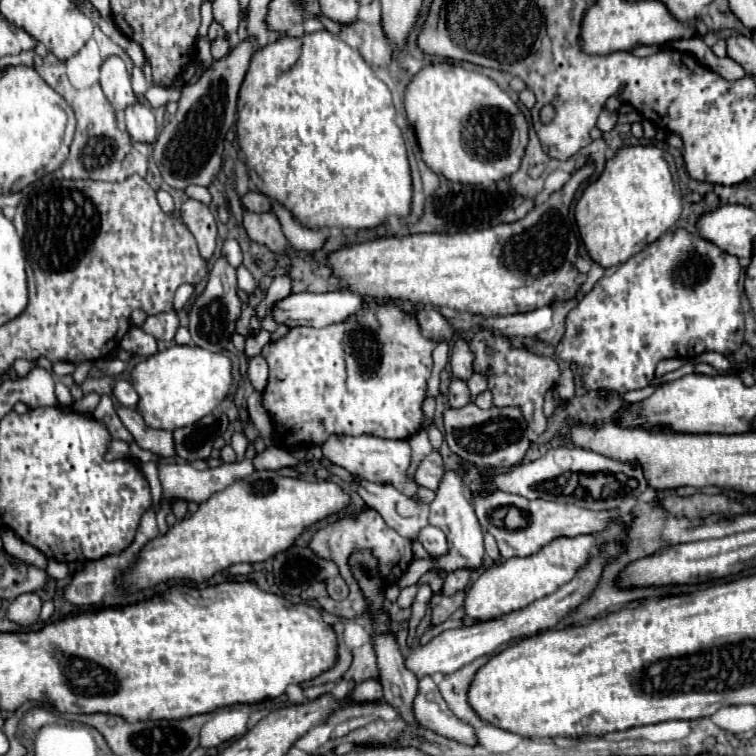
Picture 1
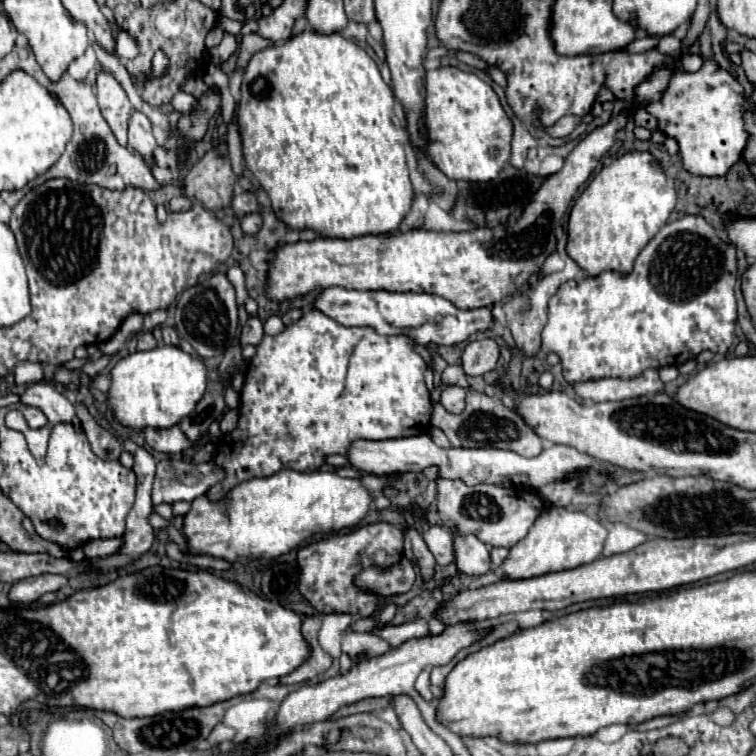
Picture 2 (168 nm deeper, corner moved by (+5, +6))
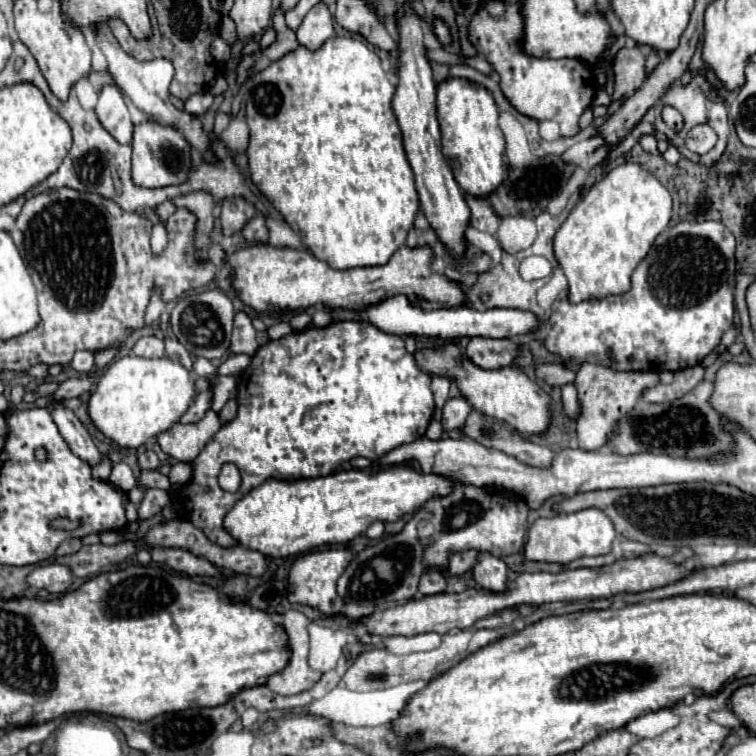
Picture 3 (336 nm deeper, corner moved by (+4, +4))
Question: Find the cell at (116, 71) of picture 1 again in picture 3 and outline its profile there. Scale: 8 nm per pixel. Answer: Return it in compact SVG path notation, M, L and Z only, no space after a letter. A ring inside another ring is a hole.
M105 85L99 95L99 103L95 107L97 119L101 125L121 144L129 144L133 136L133 123L129 107L123 99L119 87Z

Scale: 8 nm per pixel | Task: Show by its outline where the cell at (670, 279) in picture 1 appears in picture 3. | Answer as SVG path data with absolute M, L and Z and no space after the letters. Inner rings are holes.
M719 221L677 223L665 229L653 243L647 257L631 275L631 291L623 295L607 295L571 303L563 291L553 303L553 313L547 319L545 347L563 359L573 371L581 363L597 363L615 371L679 371L699 365L711 353L723 333L733 325L733 287L735 287L735 237Z

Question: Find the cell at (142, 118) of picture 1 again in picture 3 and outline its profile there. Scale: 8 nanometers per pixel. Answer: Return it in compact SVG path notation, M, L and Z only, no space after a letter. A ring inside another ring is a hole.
M141 123L135 127L133 133L133 157L131 157L131 177L137 187L169 187L169 185L181 185L189 179L189 173L193 169L191 159L191 145L187 139L169 125L161 123Z

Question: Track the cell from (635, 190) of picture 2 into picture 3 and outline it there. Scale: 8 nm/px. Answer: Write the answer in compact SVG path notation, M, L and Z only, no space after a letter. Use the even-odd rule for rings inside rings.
M623 163L611 169L601 181L597 181L575 205L565 223L559 227L553 239L555 259L559 261L567 281L569 281L569 299L571 303L581 303L595 297L619 295L631 289L631 273L643 261L651 249L655 237L671 221L671 195L669 191L637 163Z

